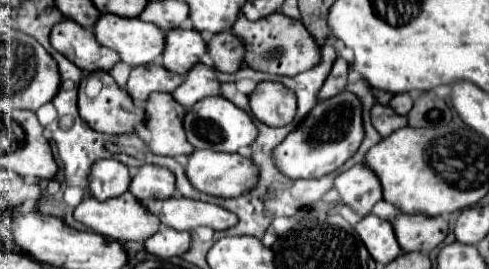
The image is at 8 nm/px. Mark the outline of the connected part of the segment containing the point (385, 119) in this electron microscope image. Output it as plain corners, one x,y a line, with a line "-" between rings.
382,104
372,106
370,120
372,120
372,126
378,130
380,136
388,136
390,132
394,132
394,130
408,124
406,116
400,116
396,112
392,112
390,106
382,106

